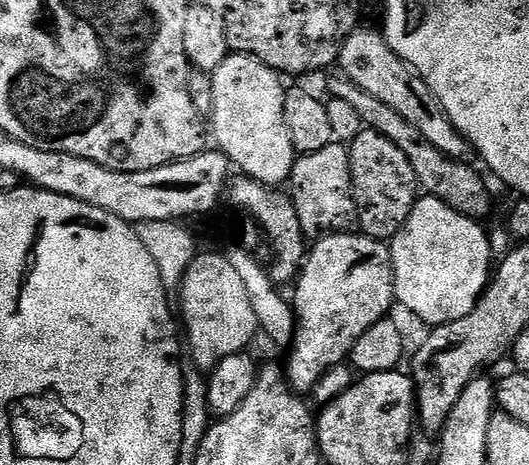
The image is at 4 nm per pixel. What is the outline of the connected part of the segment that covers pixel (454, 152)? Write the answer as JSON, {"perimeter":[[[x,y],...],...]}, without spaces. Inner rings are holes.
{"perimeter":[[[366,24],[359,25],[358,29],[352,31],[344,40],[337,65],[342,66],[341,73],[344,77],[352,84],[364,88],[368,96],[376,96],[376,100],[388,104],[392,112],[400,112],[400,116],[404,116],[404,120],[408,120],[412,128],[420,132],[422,139],[440,148],[444,156],[462,160],[467,157],[465,154],[471,153],[466,138],[454,127],[452,120],[448,120],[432,88],[428,88],[428,84],[424,84],[422,77],[414,73],[404,60],[400,60],[396,52],[392,52],[392,48],[386,42],[385,33],[381,29],[373,30]]]}

